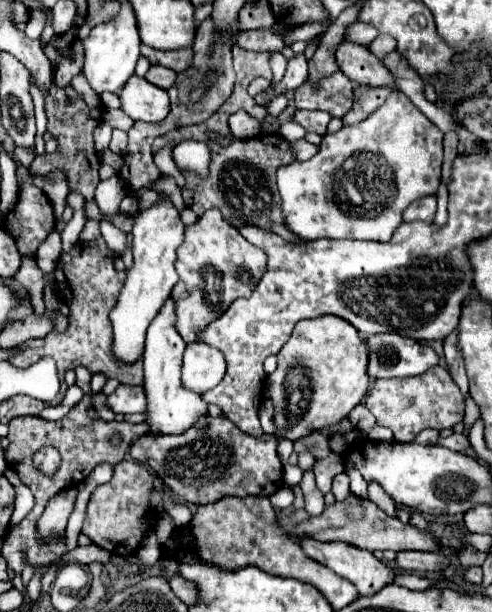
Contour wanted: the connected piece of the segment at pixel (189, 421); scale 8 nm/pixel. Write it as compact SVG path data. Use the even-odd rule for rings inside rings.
M169 298L169 302L165 302L165 306L161 308L161 314L157 314L157 318L147 328L143 354L143 390L147 398L147 410L143 422L149 426L149 434L183 434L193 428L201 416L209 414L209 404L203 400L203 396L185 388L181 382L181 362L187 344L177 334L173 320L173 300Z

